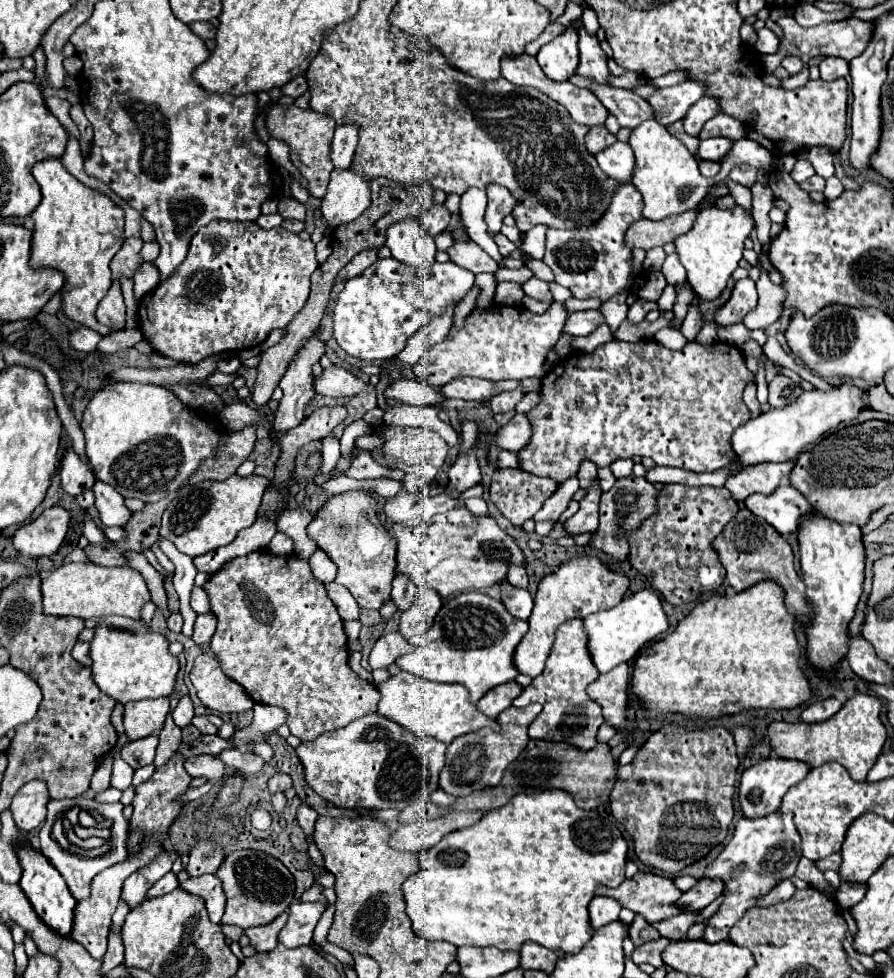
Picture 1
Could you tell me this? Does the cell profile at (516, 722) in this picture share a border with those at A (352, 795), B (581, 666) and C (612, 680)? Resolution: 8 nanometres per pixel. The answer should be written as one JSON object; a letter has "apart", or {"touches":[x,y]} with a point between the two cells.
{"A":{"touches":[442,768]},"B":{"touches":[534,718]},"C":"apart"}

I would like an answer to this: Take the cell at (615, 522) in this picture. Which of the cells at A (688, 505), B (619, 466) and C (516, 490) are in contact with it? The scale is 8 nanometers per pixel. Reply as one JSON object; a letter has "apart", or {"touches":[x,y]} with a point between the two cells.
{"A":{"touches":[642,524]},"B":{"touches":[625,476]},"C":"apart"}

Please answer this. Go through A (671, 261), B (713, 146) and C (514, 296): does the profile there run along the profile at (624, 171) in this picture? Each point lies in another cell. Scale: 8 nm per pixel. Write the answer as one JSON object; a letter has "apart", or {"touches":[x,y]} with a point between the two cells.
{"A":"apart","B":"apart","C":"apart"}

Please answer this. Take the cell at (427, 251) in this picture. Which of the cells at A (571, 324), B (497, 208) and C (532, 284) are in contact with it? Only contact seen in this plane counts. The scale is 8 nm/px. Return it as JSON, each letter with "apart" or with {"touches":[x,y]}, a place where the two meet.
{"A":"apart","B":"apart","C":"apart"}

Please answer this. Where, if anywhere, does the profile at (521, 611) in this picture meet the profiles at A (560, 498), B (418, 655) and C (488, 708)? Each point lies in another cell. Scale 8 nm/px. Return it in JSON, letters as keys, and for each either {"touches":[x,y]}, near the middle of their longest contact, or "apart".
{"A":"apart","B":{"touches":[509,612]},"C":"apart"}

